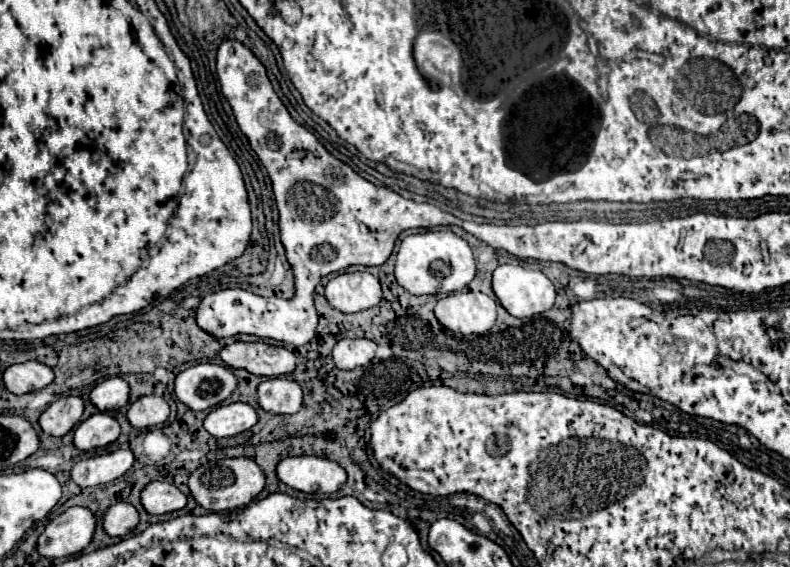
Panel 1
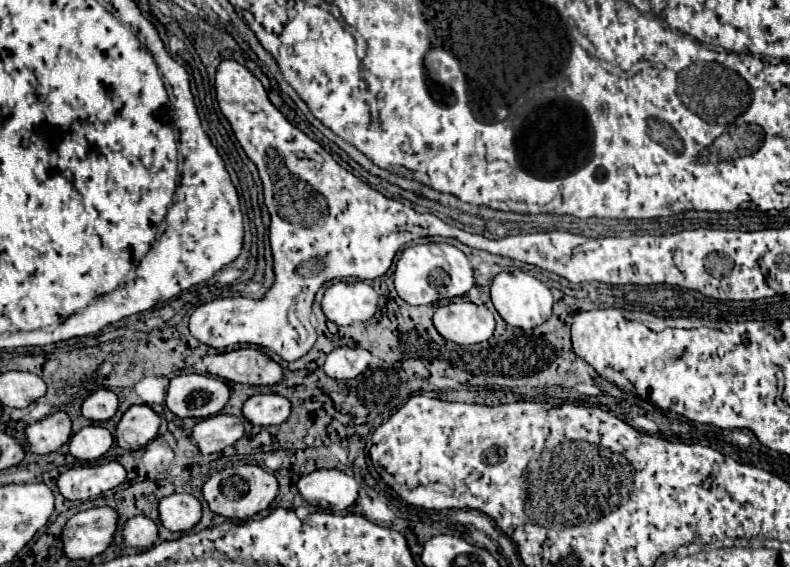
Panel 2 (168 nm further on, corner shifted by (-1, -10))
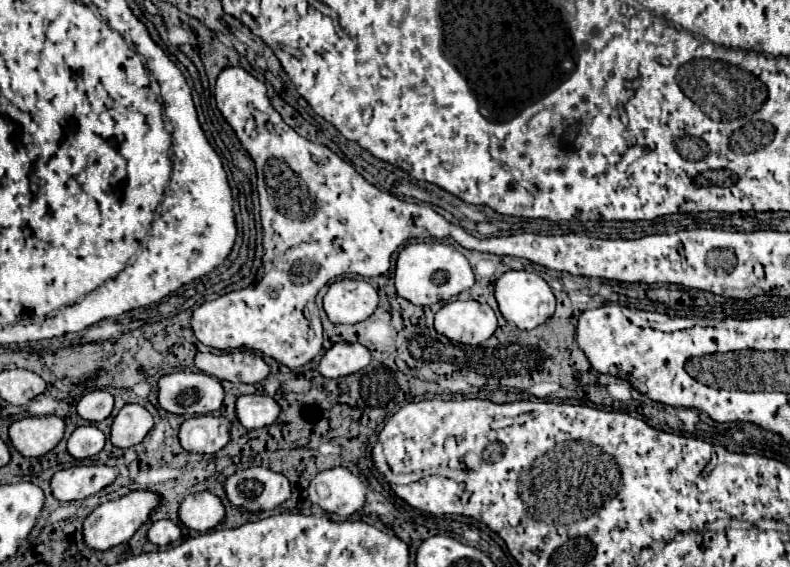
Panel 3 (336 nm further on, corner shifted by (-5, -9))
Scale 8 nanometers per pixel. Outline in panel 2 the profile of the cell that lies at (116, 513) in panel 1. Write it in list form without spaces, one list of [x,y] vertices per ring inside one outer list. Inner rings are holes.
[[[133,517],[123,527],[123,539],[131,547],[151,547],[159,539],[157,525],[149,517]]]

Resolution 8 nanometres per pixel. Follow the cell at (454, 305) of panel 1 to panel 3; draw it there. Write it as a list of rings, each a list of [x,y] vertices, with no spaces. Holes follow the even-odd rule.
[[[475,300],[447,302],[435,314],[435,330],[461,344],[481,344],[493,336],[495,328],[497,316],[491,306]]]

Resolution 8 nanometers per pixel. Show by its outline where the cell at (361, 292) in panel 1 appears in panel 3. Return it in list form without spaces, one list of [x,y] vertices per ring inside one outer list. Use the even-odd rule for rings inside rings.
[[[343,278],[329,286],[323,304],[333,324],[357,324],[375,312],[377,290],[365,280]]]

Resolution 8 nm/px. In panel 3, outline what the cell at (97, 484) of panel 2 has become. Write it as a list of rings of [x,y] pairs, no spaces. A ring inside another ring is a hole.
[[[73,466],[53,474],[51,492],[61,502],[83,500],[97,494],[117,478],[111,466]]]

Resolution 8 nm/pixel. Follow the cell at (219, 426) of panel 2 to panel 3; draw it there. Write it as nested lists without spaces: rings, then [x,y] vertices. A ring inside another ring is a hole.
[[[195,416],[181,424],[181,446],[187,452],[215,454],[231,440],[231,420],[225,416]]]

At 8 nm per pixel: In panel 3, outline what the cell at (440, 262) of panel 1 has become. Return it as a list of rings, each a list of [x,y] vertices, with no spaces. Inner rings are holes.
[[[417,242],[399,252],[395,268],[397,294],[413,304],[433,304],[449,300],[475,284],[473,268],[469,260],[453,246],[441,242]]]

